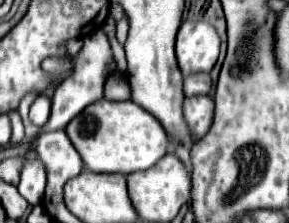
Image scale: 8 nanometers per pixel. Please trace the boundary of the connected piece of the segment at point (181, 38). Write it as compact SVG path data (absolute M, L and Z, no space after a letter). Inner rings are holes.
M185 20L179 28L175 50L183 76L211 72L219 56L219 34L209 22Z

